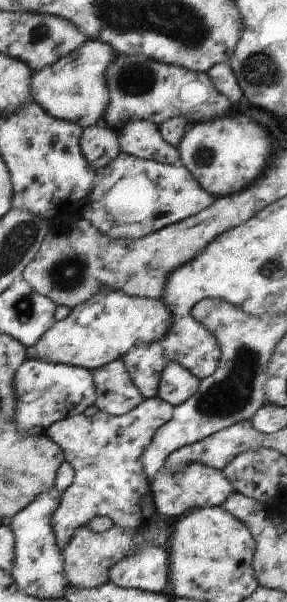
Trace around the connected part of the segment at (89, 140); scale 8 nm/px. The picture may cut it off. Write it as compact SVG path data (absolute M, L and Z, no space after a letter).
M102 123L87 127L82 132L80 149L93 170L106 168L121 152L118 131Z

